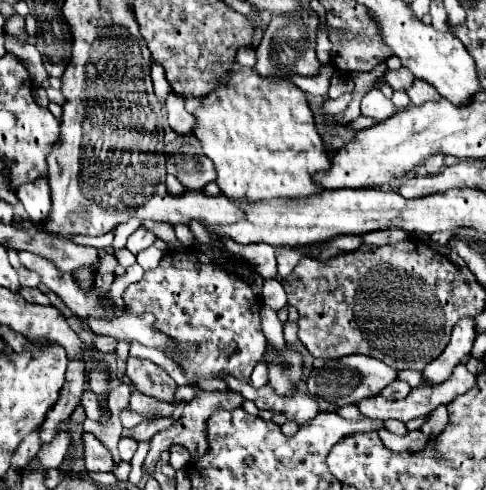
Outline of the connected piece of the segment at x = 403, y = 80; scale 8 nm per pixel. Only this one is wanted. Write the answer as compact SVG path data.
M398 68L398 70L388 70L388 74L382 78L382 82L388 82L394 90L398 90L398 88L408 88L408 84L412 84L412 80L414 80L414 76L412 76L412 72L408 72L408 68Z

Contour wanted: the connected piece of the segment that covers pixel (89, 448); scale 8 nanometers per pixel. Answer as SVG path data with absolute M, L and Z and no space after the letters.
M82 434L84 446L86 446L86 468L90 472L114 472L114 458L108 452L108 448L94 436L94 434Z

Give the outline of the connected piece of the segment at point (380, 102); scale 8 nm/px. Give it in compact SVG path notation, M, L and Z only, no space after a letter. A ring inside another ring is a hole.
M372 90L362 98L362 114L370 116L374 120L386 120L396 112L396 106L392 100L388 100L380 90Z

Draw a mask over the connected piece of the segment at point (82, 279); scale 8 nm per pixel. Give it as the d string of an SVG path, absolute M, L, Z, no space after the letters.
M84 266L84 268L78 268L78 270L74 272L74 280L78 282L78 286L80 286L84 292L88 292L88 290L94 286L96 272L98 272L96 266Z

